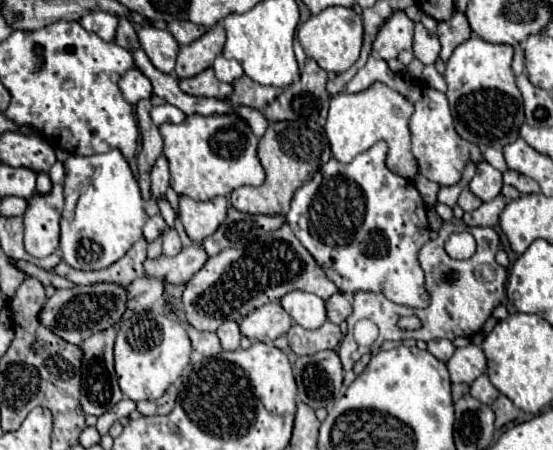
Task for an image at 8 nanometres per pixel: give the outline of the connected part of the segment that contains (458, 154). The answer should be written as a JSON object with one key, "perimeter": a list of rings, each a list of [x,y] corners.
{"perimeter":[[[369,56],[367,64],[361,70],[357,70],[357,74],[349,80],[347,92],[361,92],[361,90],[369,88],[373,82],[385,83],[400,94],[405,94],[415,104],[415,112],[411,116],[409,126],[411,126],[411,134],[413,134],[413,156],[419,162],[419,174],[437,182],[439,186],[453,186],[461,180],[461,170],[465,168],[465,162],[469,158],[473,162],[481,160],[479,148],[473,146],[471,142],[465,142],[463,138],[459,138],[459,134],[453,130],[451,110],[449,110],[445,94],[429,88],[423,82],[415,82],[411,78],[404,79],[401,74],[392,72],[385,60],[379,60],[373,56]]]}

